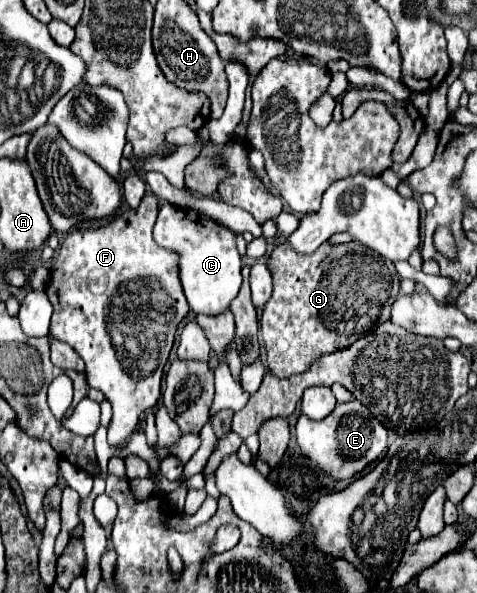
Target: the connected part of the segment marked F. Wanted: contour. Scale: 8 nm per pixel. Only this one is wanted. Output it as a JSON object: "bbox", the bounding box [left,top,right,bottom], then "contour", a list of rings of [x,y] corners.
{"bbox":[50,192,190,448],"contour":[[[148,192],[138,210],[118,212],[114,220],[104,228],[70,232],[64,238],[58,256],[52,258],[50,266],[50,296],[58,296],[58,306],[54,304],[50,334],[70,344],[80,354],[86,364],[90,388],[104,392],[106,400],[110,400],[114,412],[110,420],[110,446],[114,448],[132,436],[140,416],[158,402],[160,380],[174,344],[174,334],[190,310],[180,286],[178,254],[156,246],[152,238],[158,208],[156,200],[158,198]]]}

